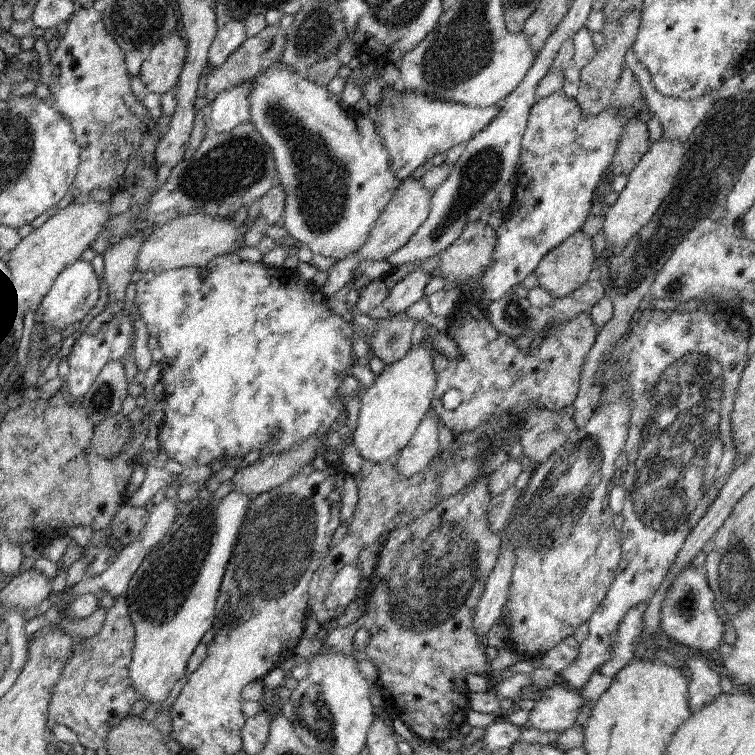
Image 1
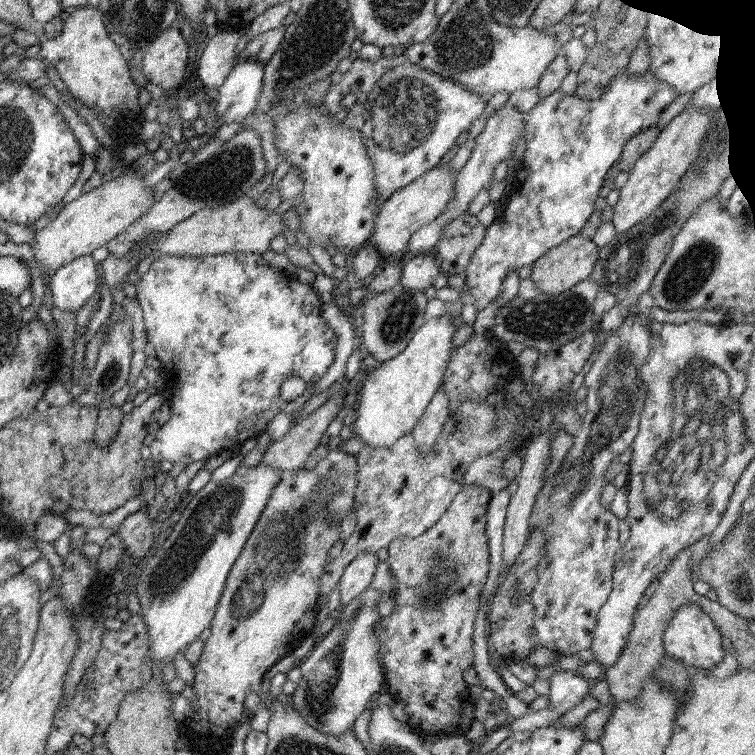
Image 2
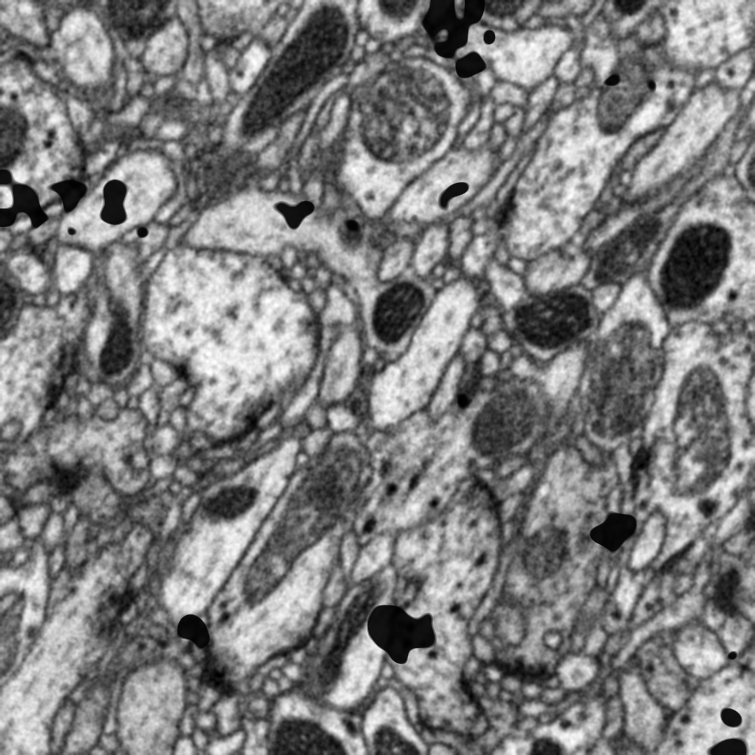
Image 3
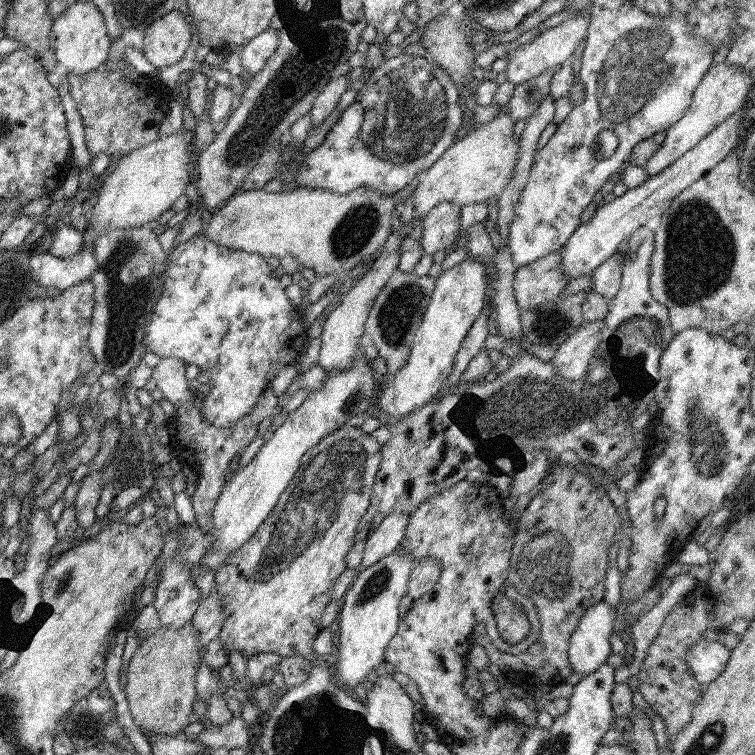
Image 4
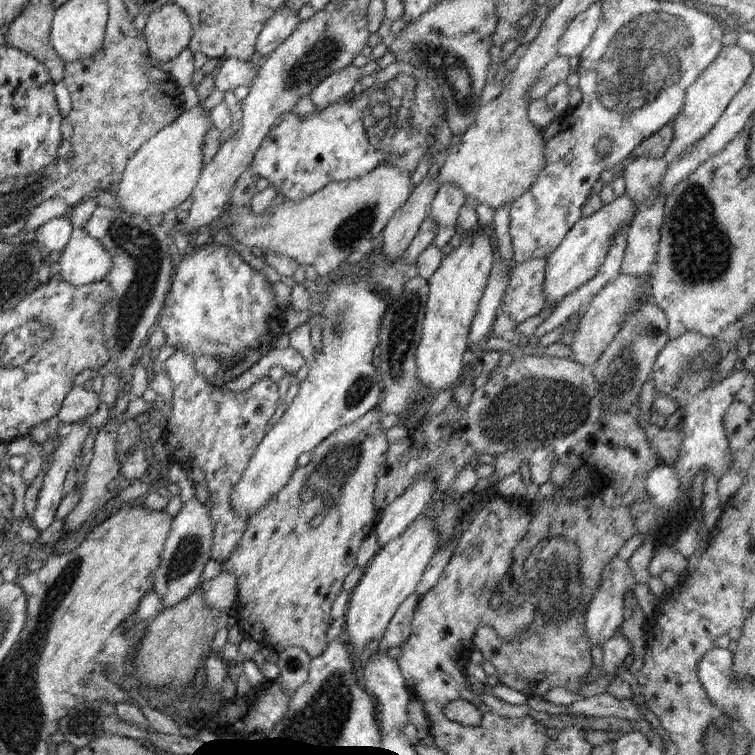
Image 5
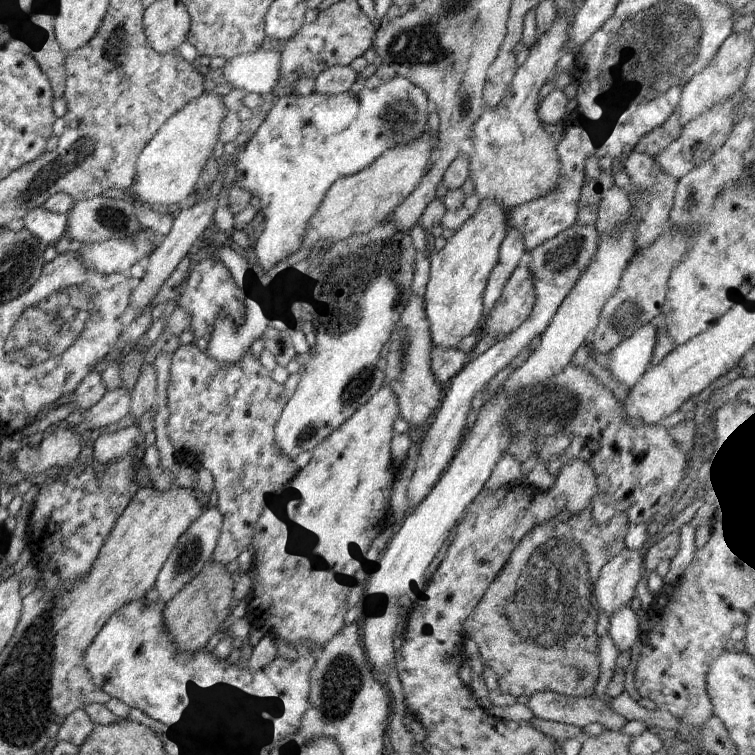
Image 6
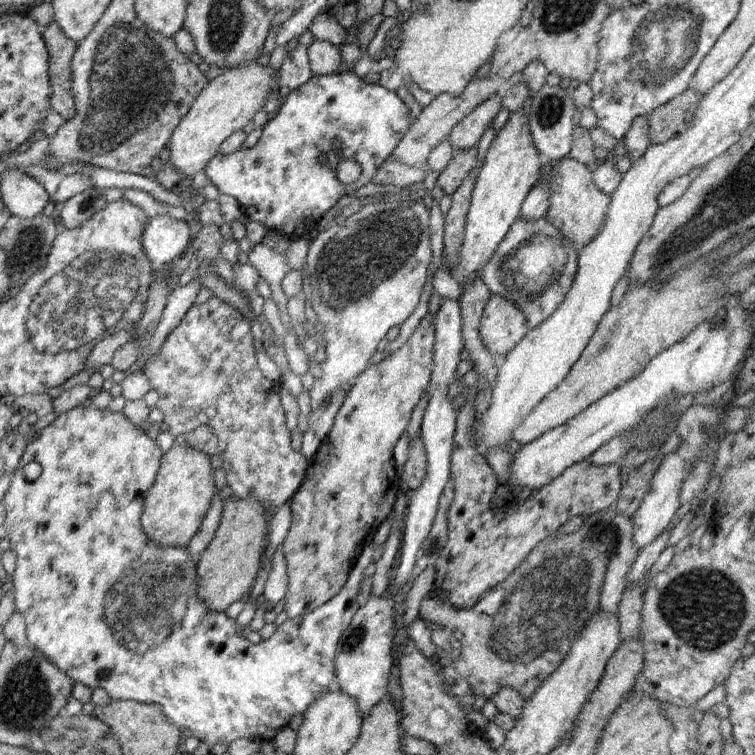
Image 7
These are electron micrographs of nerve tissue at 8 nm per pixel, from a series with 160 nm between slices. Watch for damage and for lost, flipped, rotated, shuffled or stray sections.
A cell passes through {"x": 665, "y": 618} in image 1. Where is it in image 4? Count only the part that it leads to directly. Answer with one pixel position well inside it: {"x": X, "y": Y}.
{"x": 707, "y": 660}

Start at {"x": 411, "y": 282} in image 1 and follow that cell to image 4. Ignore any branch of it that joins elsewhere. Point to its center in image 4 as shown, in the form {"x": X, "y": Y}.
{"x": 442, "y": 224}

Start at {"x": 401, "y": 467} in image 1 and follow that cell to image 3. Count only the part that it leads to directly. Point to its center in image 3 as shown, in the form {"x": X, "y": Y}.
{"x": 449, "y": 390}

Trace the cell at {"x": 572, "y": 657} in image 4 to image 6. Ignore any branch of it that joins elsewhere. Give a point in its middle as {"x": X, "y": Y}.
{"x": 616, "y": 586}

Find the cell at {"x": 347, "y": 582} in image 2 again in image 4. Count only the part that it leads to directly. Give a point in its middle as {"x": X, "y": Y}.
{"x": 388, "y": 538}

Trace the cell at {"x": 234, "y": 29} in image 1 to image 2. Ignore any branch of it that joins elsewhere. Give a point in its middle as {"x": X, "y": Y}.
{"x": 217, "y": 60}

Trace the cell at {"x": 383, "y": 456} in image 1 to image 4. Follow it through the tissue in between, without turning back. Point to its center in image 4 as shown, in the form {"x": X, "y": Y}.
{"x": 460, "y": 295}

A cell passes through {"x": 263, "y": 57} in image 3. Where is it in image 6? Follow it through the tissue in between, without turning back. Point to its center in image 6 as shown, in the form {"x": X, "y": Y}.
{"x": 285, "y": 17}

